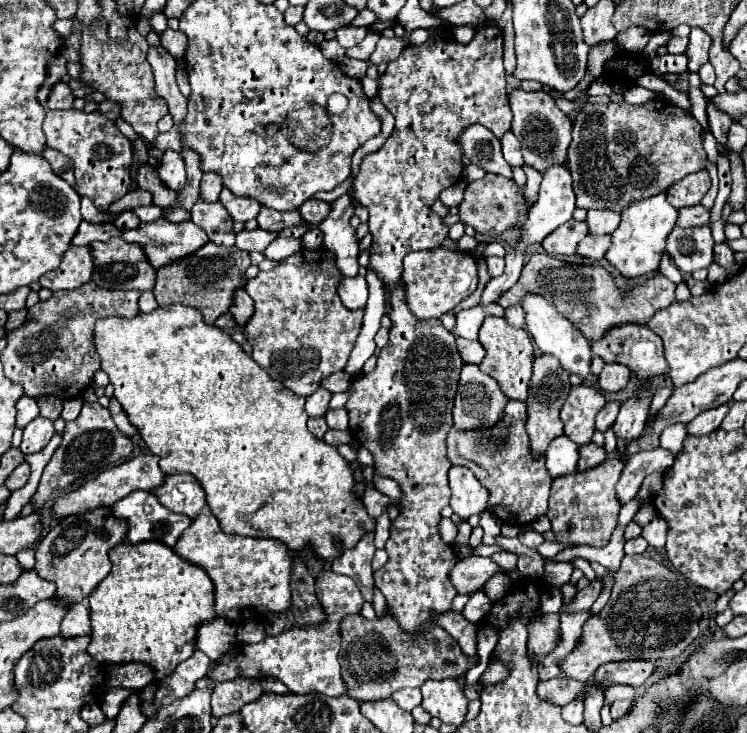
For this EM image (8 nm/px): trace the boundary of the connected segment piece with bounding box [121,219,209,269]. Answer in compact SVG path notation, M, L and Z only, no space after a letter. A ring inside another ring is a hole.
M167 219L141 223L137 229L125 229L121 231L121 239L139 243L155 269L179 257L191 255L209 241L207 233L201 227L195 227L191 221L171 225Z

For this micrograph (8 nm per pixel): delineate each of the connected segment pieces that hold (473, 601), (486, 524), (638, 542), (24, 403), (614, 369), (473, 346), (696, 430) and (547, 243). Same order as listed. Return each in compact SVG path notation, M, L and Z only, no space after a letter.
M477 591L477 593L471 593L471 595L469 595L469 601L467 601L465 609L461 611L461 615L463 615L467 621L477 623L477 621L481 621L481 619L485 617L485 613L489 613L491 605L493 605L493 603L489 601L489 597L487 597L483 591Z
M487 511L487 513L481 513L479 517L481 517L479 525L481 525L483 531L485 531L485 535L483 535L483 543L491 545L491 543L495 541L495 537L499 535L499 527L501 527L501 523L499 523L499 519L495 519L495 515L491 515L489 511Z
M635 537L635 539L629 539L625 543L625 553L627 555L639 555L639 553L645 553L647 547L649 547L649 543L643 537Z
M23 395L17 403L17 427L25 427L29 421L33 421L39 415L39 407L35 399Z
M605 365L599 373L601 391L621 391L627 387L631 371L625 365Z
M457 339L457 349L463 359L463 363L473 363L479 365L485 357L485 349L479 341L467 341L467 339Z
M729 403L721 405L721 407L715 407L715 409L709 409L709 411L703 411L701 415L697 415L689 425L689 435L705 435L705 433L711 433L719 427L719 423L723 421L723 417L727 415L729 411Z
M569 219L567 223L563 223L563 227L557 227L551 235L547 235L541 245L547 253L553 253L553 255L559 255L559 253L573 255L575 247L585 235L587 235L587 223Z

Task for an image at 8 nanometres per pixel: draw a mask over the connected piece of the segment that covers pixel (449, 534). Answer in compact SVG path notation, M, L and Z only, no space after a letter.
M443 519L443 521L441 521L441 525L439 525L439 535L445 539L447 545L451 545L451 543L455 541L455 537L457 537L457 527L453 525L451 519Z

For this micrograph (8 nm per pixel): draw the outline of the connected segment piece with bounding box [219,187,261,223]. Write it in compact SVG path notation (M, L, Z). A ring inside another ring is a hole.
M223 187L219 201L225 205L225 209L229 211L229 215L235 221L243 221L243 223L249 221L249 219L255 219L255 215L261 209L259 203L255 203L253 199L239 199L239 197L231 195L231 191L227 191L227 187Z

